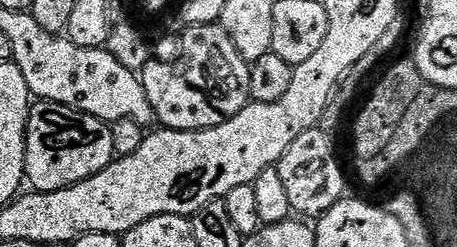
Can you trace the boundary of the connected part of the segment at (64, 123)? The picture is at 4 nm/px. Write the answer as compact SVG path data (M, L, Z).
M40 99L29 107L25 128L25 176L38 193L54 193L103 171L115 159L109 125L90 113Z

